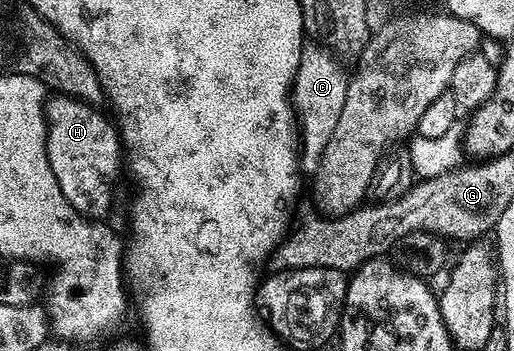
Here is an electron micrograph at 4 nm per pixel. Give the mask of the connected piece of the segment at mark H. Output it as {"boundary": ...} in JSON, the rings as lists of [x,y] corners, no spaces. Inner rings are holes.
{"boundary":[[[54,93],[45,103],[45,147],[51,172],[55,172],[55,180],[59,180],[67,200],[77,210],[101,216],[109,206],[113,181],[123,170],[123,147],[110,115],[100,114],[93,106],[96,105],[72,94]]]}

